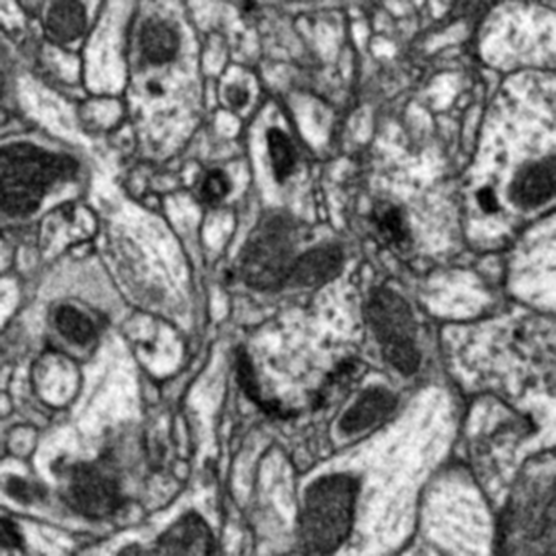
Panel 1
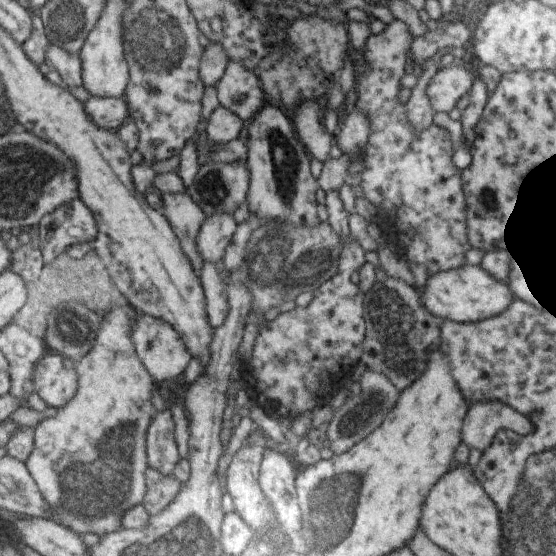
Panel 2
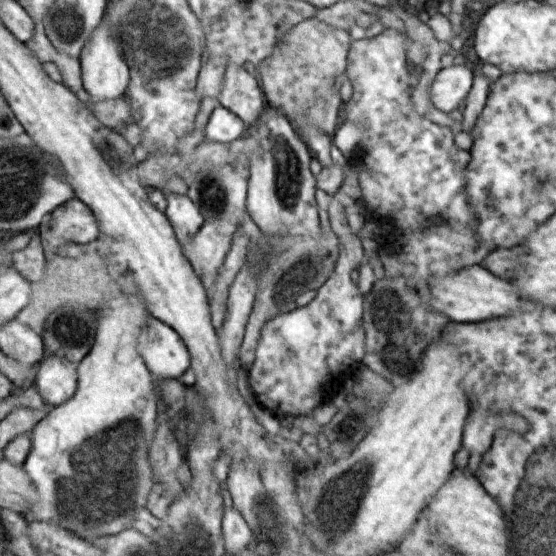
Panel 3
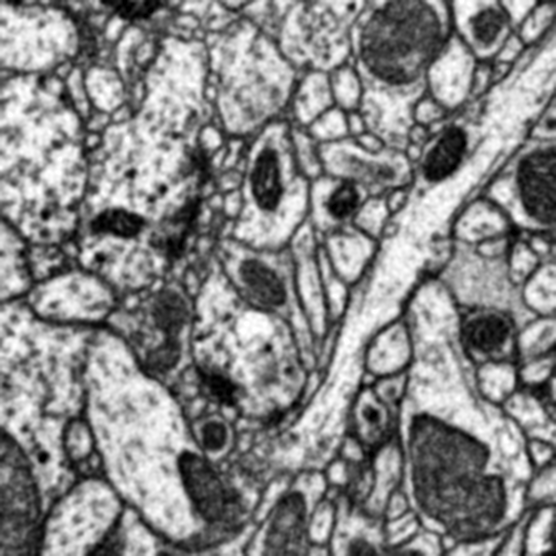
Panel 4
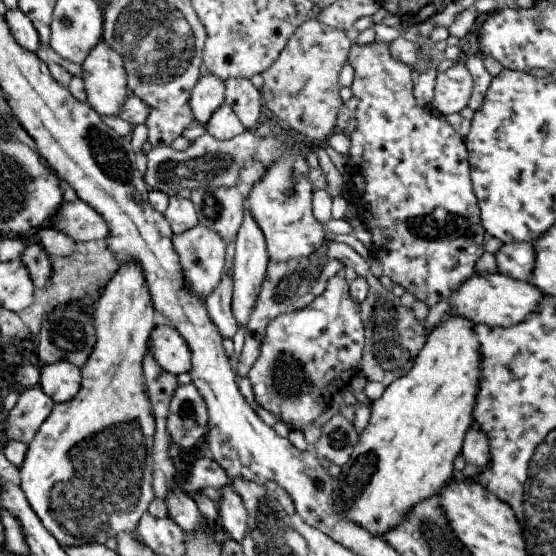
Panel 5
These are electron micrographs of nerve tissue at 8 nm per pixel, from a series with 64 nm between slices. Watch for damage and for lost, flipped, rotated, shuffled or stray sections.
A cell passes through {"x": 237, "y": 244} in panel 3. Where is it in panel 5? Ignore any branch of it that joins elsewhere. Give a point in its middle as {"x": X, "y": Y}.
{"x": 219, "y": 306}

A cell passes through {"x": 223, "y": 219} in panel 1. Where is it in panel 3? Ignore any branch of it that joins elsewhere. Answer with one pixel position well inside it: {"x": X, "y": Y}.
{"x": 207, "y": 249}

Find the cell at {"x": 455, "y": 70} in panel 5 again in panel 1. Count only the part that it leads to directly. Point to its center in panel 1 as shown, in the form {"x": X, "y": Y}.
{"x": 439, "y": 92}

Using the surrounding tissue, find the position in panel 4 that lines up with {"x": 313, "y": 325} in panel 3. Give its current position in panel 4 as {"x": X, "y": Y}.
{"x": 242, "y": 325}

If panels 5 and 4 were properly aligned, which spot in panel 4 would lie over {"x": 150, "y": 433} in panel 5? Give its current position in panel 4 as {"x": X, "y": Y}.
{"x": 405, "y": 433}

